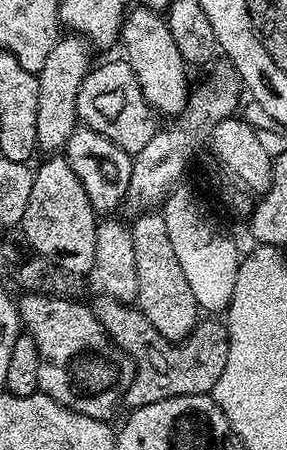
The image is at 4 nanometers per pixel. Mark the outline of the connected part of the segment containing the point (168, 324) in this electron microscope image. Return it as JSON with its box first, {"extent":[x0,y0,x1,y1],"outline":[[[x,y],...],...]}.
{"extent":[130,212,198,341],"outline":[[[163,212],[142,213],[131,222],[130,230],[134,245],[134,263],[137,264],[138,289],[135,300],[138,308],[167,341],[181,341],[198,324],[198,306],[194,291],[190,291],[190,282],[186,280],[186,274],[178,263],[178,254],[170,243],[170,235],[166,235]]]}

